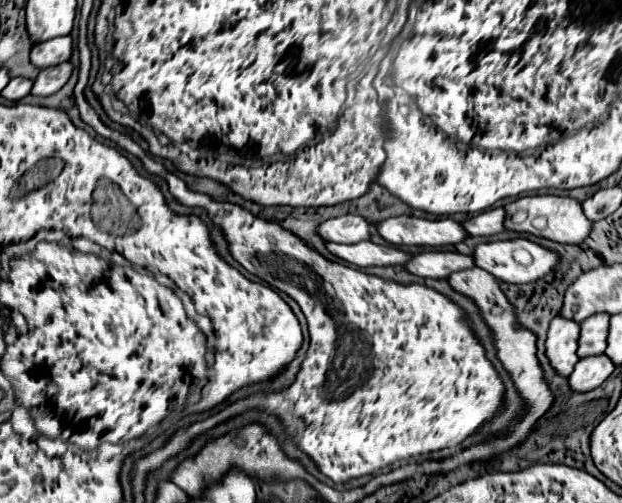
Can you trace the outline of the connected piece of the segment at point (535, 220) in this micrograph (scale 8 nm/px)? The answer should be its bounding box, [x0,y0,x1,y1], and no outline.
[506,195,592,245]

